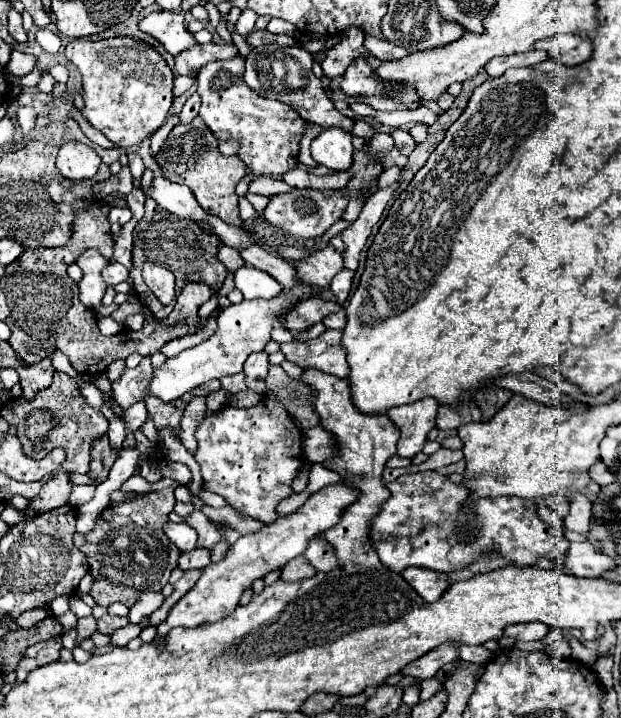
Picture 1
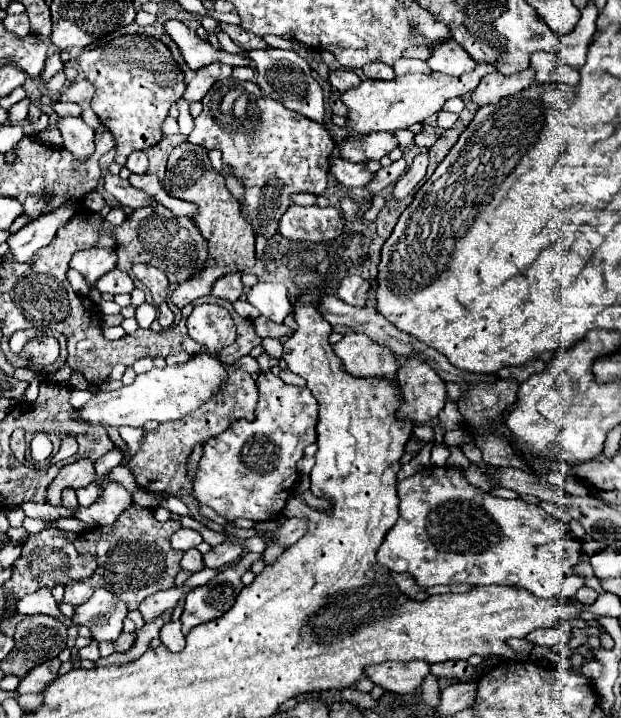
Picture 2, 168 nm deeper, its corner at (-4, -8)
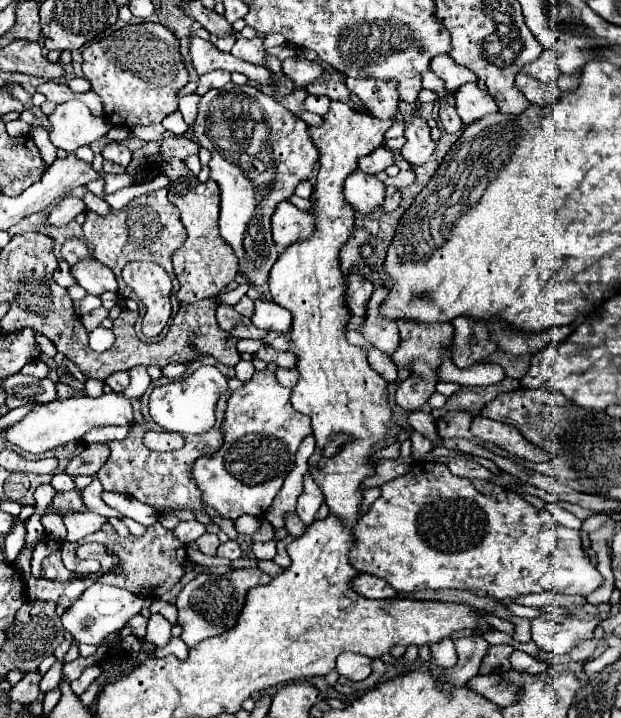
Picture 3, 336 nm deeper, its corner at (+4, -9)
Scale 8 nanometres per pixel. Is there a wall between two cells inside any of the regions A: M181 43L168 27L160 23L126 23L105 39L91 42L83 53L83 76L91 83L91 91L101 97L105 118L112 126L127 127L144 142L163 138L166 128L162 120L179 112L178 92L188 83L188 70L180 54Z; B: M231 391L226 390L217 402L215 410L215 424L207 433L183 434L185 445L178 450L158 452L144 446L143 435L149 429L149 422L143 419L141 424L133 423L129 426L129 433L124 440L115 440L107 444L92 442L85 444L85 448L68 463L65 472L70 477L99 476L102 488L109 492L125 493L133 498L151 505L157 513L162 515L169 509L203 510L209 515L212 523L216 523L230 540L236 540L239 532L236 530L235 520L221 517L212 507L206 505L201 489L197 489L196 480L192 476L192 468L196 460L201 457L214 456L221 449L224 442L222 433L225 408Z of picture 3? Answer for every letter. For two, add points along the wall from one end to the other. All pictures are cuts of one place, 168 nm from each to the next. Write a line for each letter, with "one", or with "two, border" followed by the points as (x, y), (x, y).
A: two, border (160, 123), (135, 124), (130, 129)
B: two, border (106, 444), (110, 450), (109, 457), (99, 469), (98, 474)

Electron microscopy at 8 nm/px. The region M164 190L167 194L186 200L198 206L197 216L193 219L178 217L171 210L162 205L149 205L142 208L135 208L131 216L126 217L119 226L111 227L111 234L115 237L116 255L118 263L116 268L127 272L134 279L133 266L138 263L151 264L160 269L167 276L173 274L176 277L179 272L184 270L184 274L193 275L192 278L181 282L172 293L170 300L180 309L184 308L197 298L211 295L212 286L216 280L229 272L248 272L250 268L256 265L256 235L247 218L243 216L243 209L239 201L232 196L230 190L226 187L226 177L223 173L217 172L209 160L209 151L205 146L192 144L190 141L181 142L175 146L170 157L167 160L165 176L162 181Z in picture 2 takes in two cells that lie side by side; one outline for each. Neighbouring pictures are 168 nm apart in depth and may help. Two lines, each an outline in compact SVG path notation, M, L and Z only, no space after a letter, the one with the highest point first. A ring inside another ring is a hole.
M190 141L181 142L175 146L167 160L162 185L170 196L198 206L198 213L193 221L203 239L208 242L209 261L206 263L206 268L192 278L181 282L170 293L170 300L182 309L197 298L211 295L214 282L224 274L236 271L248 272L256 265L256 250L254 250L256 235L250 221L244 218L239 201L226 187L225 175L217 172L212 166L209 151L205 146L192 144Z
M162 205L135 208L122 224L111 227L111 234L116 239L116 268L127 272L133 279L132 268L138 263L151 264L167 276L172 274L173 278L173 274L177 277L182 270L184 274L195 276L206 268L209 261L208 242L203 239L193 219L186 216L178 217Z

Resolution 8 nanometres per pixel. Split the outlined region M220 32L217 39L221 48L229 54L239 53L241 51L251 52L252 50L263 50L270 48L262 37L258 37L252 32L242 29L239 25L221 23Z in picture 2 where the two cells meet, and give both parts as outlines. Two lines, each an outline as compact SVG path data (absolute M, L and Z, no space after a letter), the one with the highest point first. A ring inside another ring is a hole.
M221 23L219 28L226 32L227 36L232 38L236 45L243 48L245 52L270 48L262 37L258 37L252 34L252 32L247 32L247 30L242 29L239 25L233 26L233 24Z
M220 29L220 32L218 32L217 39L220 46L222 46L221 48L224 49L225 52L229 52L229 54L235 54L243 51L243 48L237 46L235 41L227 36L226 32L222 31L222 29Z

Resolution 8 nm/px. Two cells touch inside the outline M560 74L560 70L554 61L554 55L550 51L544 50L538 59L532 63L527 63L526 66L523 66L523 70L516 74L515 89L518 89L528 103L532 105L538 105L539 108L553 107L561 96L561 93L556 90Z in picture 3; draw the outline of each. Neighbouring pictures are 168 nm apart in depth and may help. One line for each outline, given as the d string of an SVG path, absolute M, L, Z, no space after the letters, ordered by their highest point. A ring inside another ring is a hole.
M544 50L532 63L523 66L522 72L534 77L542 84L548 84L555 90L557 89L558 77L561 74L554 61L554 55L548 50Z
M522 71L515 77L515 89L522 93L522 96L532 105L538 105L539 108L553 107L561 96L561 93L549 86L542 84Z

